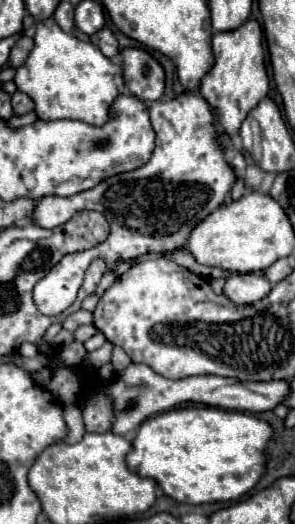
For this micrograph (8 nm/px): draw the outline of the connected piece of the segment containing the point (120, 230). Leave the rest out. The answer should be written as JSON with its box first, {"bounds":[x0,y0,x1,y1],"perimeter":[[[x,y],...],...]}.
{"bounds":[32,93,234,315],"perimeter":[[[182,93],[170,101],[156,101],[150,105],[156,149],[146,165],[108,177],[96,187],[70,197],[48,195],[36,201],[32,221],[42,229],[54,229],[66,223],[80,209],[100,211],[110,223],[110,235],[104,243],[86,251],[64,255],[60,263],[56,263],[48,275],[36,283],[34,303],[40,313],[58,315],[66,311],[76,299],[84,271],[94,259],[104,259],[108,265],[114,265],[148,253],[170,253],[182,247],[188,233],[208,213],[224,203],[224,197],[234,183],[234,173],[216,143],[212,119],[214,113],[210,105],[198,93]]]}

